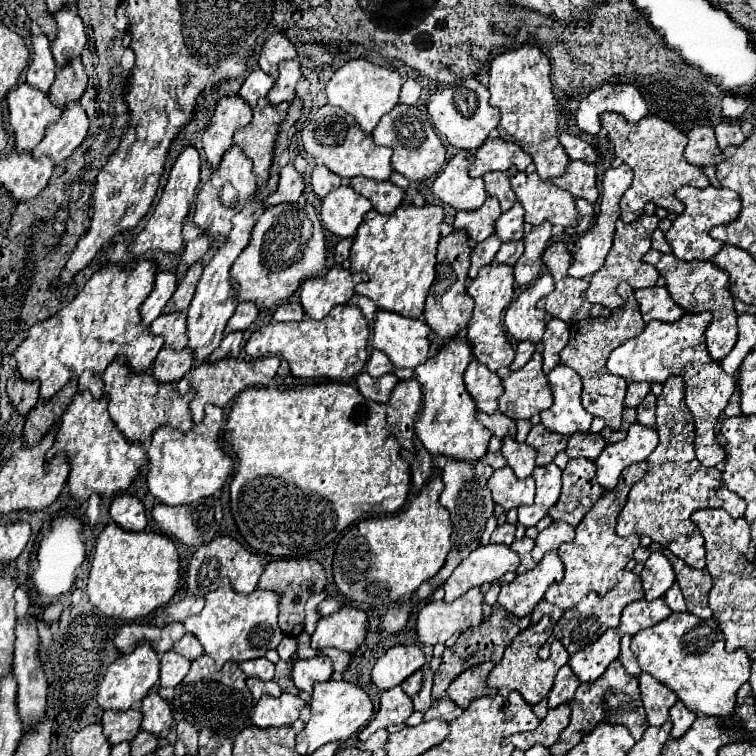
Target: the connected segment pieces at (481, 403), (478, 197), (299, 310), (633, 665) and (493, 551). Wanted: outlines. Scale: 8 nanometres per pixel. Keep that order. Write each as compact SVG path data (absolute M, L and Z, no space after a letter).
M473 360L465 372L465 388L481 412L485 414L497 412L499 408L497 400L503 394L503 384L495 372L491 372L481 362Z
M459 150L433 182L433 192L455 210L475 210L487 198L481 178L469 176L469 166L475 156L469 150Z
M295 300L285 302L285 304L281 304L281 306L275 310L273 318L275 318L277 322L293 322L293 320L303 320L303 318L305 318L305 314L303 314L303 306L301 306L299 302L295 302Z
M623 636L621 638L621 654L619 654L619 660L621 660L621 664L623 664L623 668L625 668L625 672L629 676L639 676L641 670L639 670L639 664L637 664L637 660L635 660L629 644L631 644L631 636Z
M487 544L473 550L445 582L445 602L457 600L473 586L495 582L507 572L515 572L519 566L517 554L509 546Z

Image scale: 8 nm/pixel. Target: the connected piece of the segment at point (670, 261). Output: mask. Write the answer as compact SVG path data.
M649 250L643 260L647 264L653 264L659 274L665 278L665 286L671 292L671 296L677 300L679 306L683 306L687 312L711 312L713 314L713 322L707 328L707 350L711 354L713 360L723 360L731 348L735 346L735 340L739 336L737 330L737 312L733 308L733 296L729 292L729 276L719 268L713 266L713 262L683 262L679 258L675 258L673 254L661 254L659 250Z

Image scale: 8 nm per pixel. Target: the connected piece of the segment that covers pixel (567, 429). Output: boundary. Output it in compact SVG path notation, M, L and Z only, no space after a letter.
M559 364L547 376L553 390L553 406L541 412L541 424L563 436L587 432L593 416L581 404L581 378L573 368Z

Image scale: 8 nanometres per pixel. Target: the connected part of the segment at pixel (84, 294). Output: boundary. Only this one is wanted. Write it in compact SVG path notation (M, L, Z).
M141 260L129 268L125 266L103 266L99 272L95 272L89 282L85 284L85 288L73 298L73 302L69 302L63 310L59 310L55 316L51 316L45 322L35 324L35 328L29 330L27 340L15 350L15 360L17 360L17 370L23 376L23 380L33 382L37 380L41 386L41 400L47 402L51 400L71 378L77 378L79 382L79 392L81 390L89 390L93 394L93 398L101 398L103 396L103 380L101 380L101 372L117 358L123 356L129 370L133 374L143 374L149 370L149 366L153 364L155 356L159 354L161 346L163 346L163 338L161 336L151 336L147 328L141 326L141 316L139 316L139 306L141 302L147 298L147 294L151 292L155 282L155 264L149 260Z

